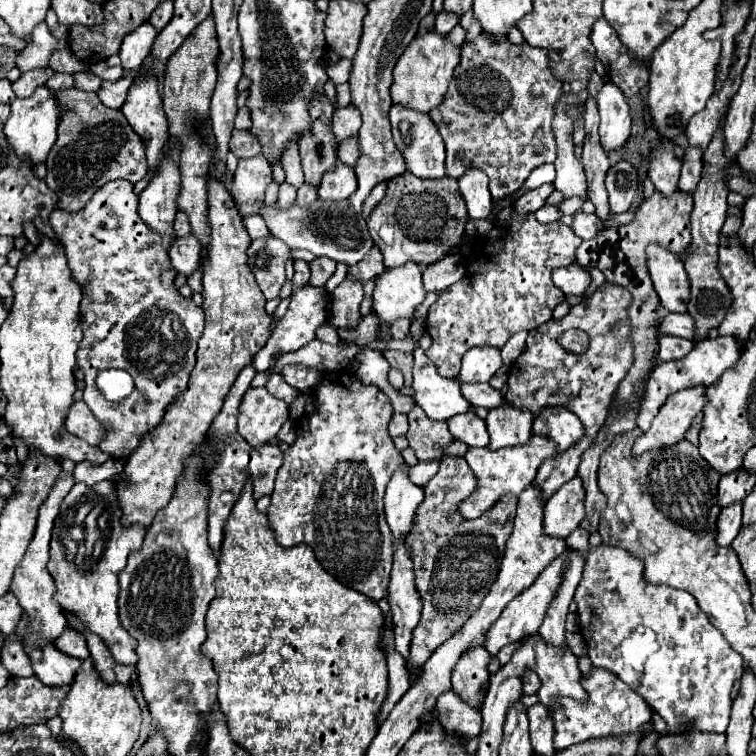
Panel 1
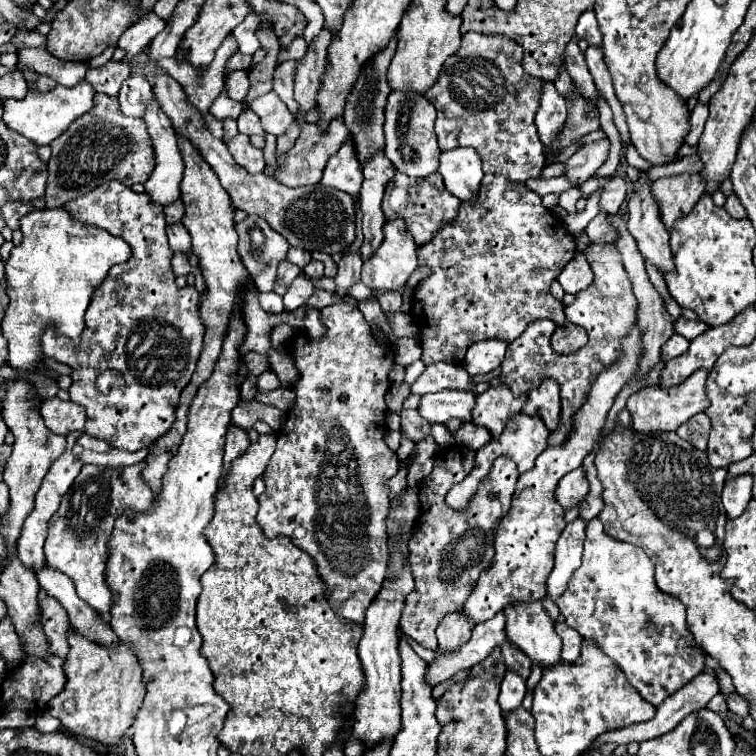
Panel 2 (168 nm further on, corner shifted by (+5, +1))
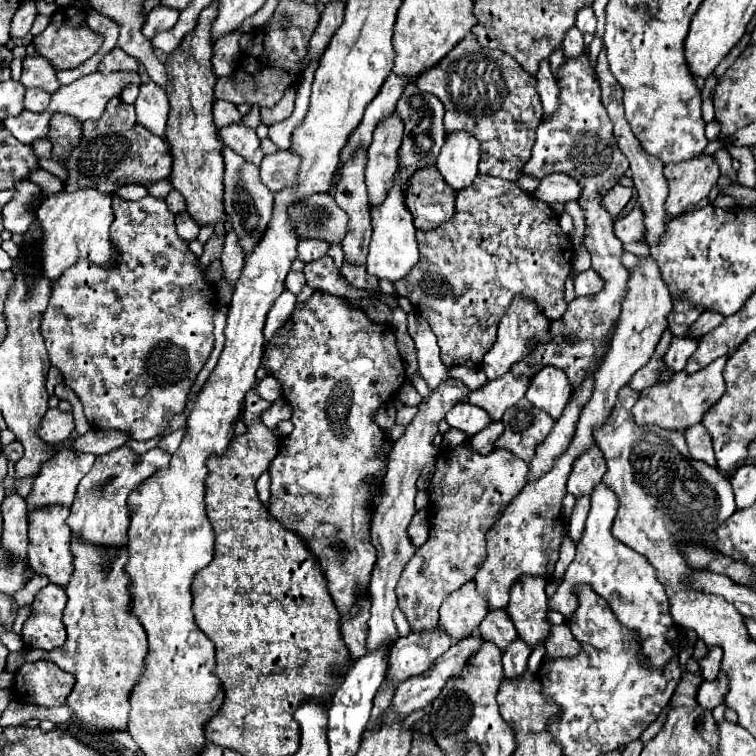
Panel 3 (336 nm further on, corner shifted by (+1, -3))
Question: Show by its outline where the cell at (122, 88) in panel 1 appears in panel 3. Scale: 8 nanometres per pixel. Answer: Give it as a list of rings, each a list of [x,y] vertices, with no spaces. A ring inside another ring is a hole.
[[[115,47],[109,55],[105,55],[99,67],[101,67],[101,71],[105,71],[105,73],[115,71],[138,72],[139,70],[138,62],[135,61],[133,57],[129,57],[129,55],[127,55],[123,49],[119,49],[119,47]]]

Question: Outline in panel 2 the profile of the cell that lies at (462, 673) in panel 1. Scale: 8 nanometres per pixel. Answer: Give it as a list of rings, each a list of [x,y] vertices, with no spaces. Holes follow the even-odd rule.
[[[463,611],[461,613],[449,613],[445,621],[437,627],[437,639],[439,639],[439,649],[441,651],[455,651],[459,649],[465,641],[469,641],[471,631],[475,623],[469,621]]]

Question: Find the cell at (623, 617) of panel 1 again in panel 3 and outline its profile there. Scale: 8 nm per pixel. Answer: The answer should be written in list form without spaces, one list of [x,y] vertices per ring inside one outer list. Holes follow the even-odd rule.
[[[603,483],[591,493],[591,511],[585,523],[585,533],[581,537],[581,545],[577,545],[577,555],[573,563],[567,567],[563,583],[557,593],[549,599],[549,609],[559,611],[565,619],[577,611],[579,595],[577,587],[589,585],[599,597],[603,597],[613,609],[619,623],[639,635],[639,663],[661,671],[665,665],[681,653],[681,635],[675,621],[669,617],[669,601],[663,585],[657,581],[657,573],[649,561],[637,551],[629,549],[621,541],[611,535],[611,523],[617,513],[617,497]]]

